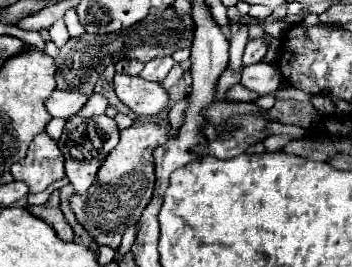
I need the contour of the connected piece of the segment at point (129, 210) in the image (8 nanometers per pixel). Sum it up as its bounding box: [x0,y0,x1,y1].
[71,121,169,249]

